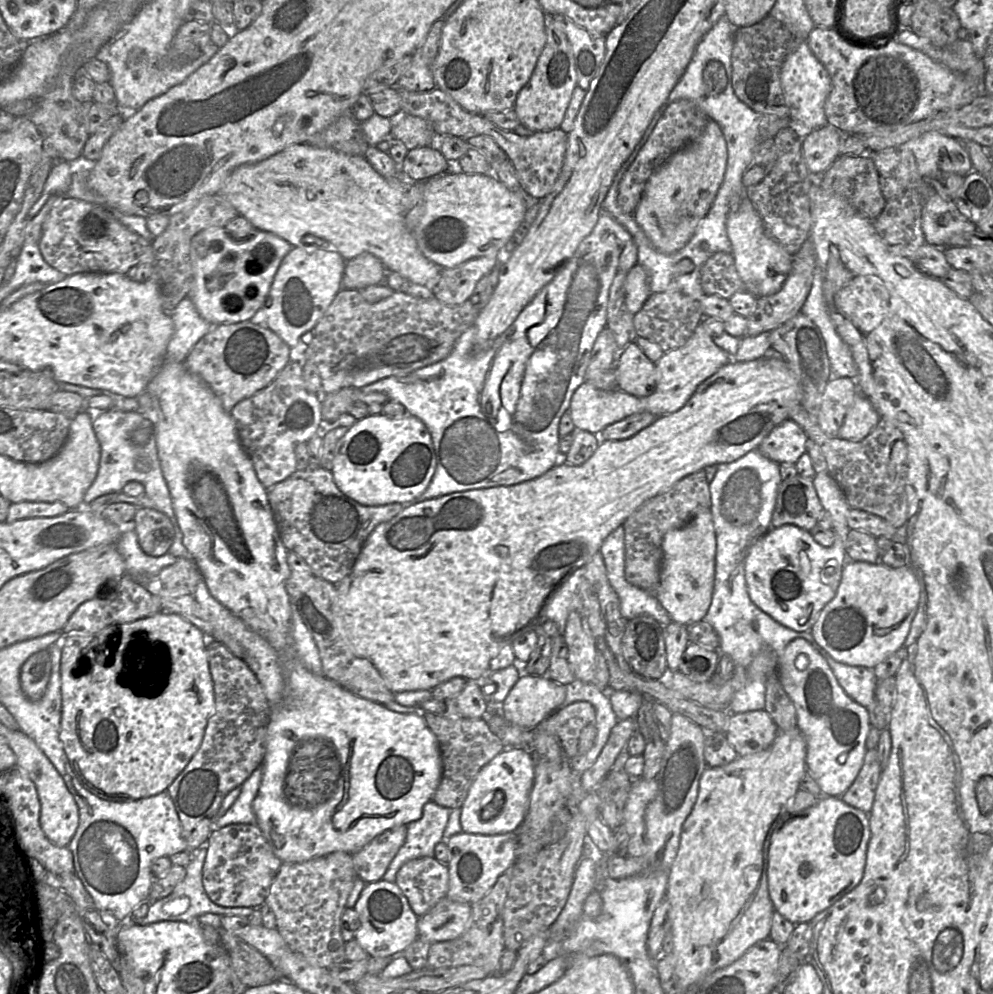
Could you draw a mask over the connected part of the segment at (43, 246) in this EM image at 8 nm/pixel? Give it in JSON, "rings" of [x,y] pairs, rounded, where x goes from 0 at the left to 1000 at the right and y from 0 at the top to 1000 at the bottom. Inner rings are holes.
{"rings":[[[64,198],[44,221],[39,249],[44,262],[66,278],[79,275],[128,276],[139,266],[156,267],[153,242],[125,227],[105,205]]]}

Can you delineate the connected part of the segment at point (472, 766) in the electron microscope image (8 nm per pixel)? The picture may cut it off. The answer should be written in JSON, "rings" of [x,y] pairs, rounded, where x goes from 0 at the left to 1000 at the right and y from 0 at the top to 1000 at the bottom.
{"rings":[[[432,715],[425,716],[425,719],[440,742],[446,772],[434,806],[452,814],[464,813],[482,776],[507,756],[508,751],[486,722],[448,722]]]}

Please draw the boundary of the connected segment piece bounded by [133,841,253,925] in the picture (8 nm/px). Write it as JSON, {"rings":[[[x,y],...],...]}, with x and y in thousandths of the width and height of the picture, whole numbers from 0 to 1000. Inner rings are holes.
{"rings":[[[209,846],[192,857],[192,864],[187,870],[185,884],[167,902],[158,905],[150,910],[149,918],[144,924],[134,926],[140,931],[149,931],[160,927],[198,927],[198,924],[206,919],[213,919],[227,922],[249,923],[254,918],[252,912],[224,912],[217,909],[208,901],[203,889],[203,876],[209,855]]]}

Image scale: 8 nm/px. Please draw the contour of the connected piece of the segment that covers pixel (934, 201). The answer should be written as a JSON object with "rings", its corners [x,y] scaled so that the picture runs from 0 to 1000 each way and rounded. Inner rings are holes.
{"rings":[[[940,195],[933,203],[928,213],[928,231],[934,245],[953,249],[954,243],[963,235],[981,233],[984,227],[970,216],[958,200],[952,200],[946,195]]]}

